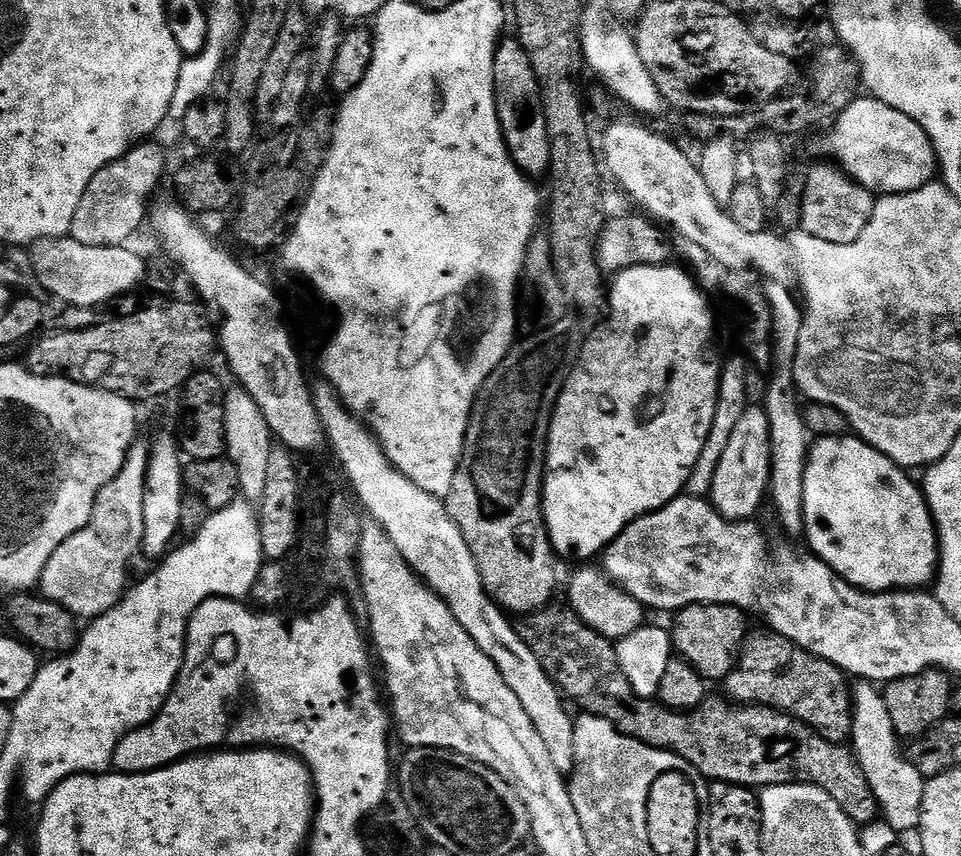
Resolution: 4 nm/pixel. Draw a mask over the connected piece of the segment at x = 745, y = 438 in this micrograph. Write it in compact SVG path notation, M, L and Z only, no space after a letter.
M750 404L740 416L720 457L708 495L710 502L728 520L753 519L768 496L771 473L770 422L761 405Z

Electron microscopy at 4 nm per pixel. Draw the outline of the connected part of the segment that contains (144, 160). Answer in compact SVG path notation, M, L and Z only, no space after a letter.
M140 142L129 148L127 154L114 162L107 164L86 186L86 194L82 194L82 202L78 202L78 210L74 210L74 222L70 233L71 239L82 242L82 246L106 246L118 248L129 243L128 239L140 228L140 223L145 223L153 203L152 195L164 176L164 152L152 142Z

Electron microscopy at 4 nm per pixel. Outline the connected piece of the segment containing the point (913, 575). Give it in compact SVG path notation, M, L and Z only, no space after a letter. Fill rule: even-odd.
M856 434L822 436L808 451L802 482L803 539L811 551L847 584L865 592L920 590L933 583L938 571L938 537L924 493L900 465L871 448Z

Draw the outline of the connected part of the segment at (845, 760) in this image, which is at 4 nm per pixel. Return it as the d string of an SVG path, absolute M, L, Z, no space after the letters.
M549 606L525 615L524 625L521 623L518 631L526 646L534 650L534 658L542 662L542 670L546 670L546 674L569 701L572 699L580 707L581 713L610 722L622 735L634 738L646 746L674 753L690 766L694 766L694 770L698 770L705 781L741 784L743 788L753 790L763 790L775 784L813 784L826 790L826 794L830 794L830 798L834 798L838 806L842 806L853 824L863 826L872 819L877 819L880 807L874 798L874 790L870 790L870 782L866 782L866 774L861 770L856 753L851 747L835 740L827 740L793 716L777 712L775 708L766 708L763 704L737 704L728 698L706 698L691 712L673 712L655 699L641 700L634 694L630 682L626 682L618 666L613 641L586 626L586 622L582 622L582 618L578 618L571 607L556 607Z

